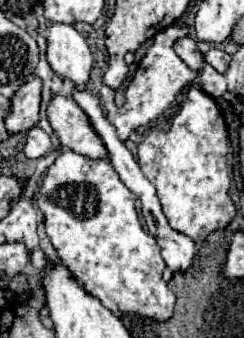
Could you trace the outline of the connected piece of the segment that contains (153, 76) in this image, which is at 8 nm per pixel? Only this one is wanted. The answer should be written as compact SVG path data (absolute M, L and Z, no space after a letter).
M182 24L182 26L168 26L166 30L162 30L154 38L154 46L148 50L148 54L138 64L138 70L136 70L134 78L130 80L130 84L126 88L126 102L120 108L114 104L114 90L108 88L108 86L100 88L100 100L102 100L104 110L106 110L106 120L116 128L118 138L122 142L138 126L156 120L176 100L180 90L198 76L174 52L174 40L178 40L178 38L182 38L186 34L188 34L188 24Z

